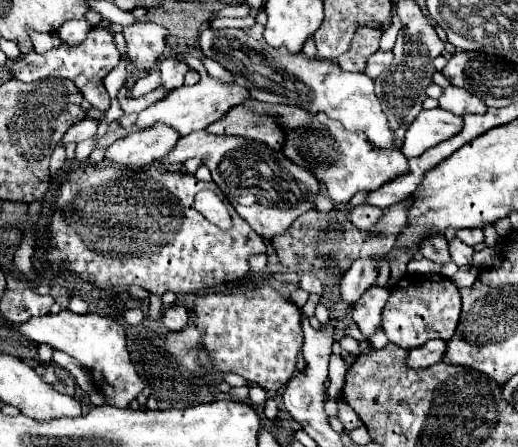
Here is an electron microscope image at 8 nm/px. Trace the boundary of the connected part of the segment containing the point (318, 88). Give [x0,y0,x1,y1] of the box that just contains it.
[201,23,395,149]

